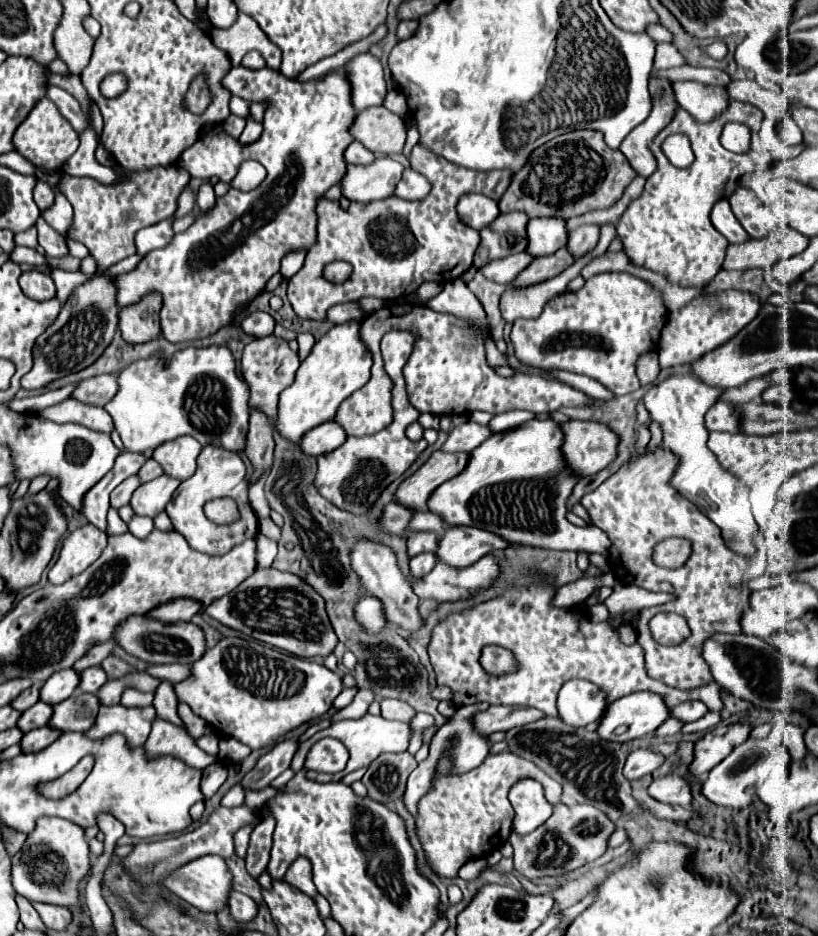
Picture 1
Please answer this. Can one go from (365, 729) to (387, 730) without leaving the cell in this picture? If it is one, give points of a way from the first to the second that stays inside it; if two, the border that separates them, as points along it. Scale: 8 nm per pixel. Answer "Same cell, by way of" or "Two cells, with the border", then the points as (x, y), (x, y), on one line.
Same cell, by way of (376, 733)

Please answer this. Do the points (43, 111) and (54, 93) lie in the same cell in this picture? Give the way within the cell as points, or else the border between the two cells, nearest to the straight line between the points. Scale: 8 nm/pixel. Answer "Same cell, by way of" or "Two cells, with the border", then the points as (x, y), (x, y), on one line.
Two cells, with the border (45, 95), (55, 103), (61, 115), (64, 115), (64, 118), (73, 126), (73, 129), (79, 133)

